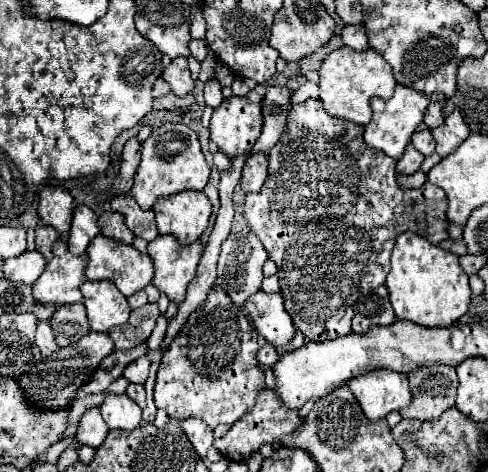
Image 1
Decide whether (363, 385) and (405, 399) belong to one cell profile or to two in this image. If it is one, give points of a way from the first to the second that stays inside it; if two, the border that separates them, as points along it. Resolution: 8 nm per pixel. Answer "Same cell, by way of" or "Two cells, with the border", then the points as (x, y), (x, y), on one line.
Same cell, by way of (382, 383)

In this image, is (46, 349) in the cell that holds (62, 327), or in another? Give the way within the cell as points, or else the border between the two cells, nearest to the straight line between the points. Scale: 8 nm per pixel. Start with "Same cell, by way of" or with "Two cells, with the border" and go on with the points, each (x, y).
Two cells, with the border (49, 321), (55, 336), (56, 344), (59, 344), (59, 347), (62, 348)

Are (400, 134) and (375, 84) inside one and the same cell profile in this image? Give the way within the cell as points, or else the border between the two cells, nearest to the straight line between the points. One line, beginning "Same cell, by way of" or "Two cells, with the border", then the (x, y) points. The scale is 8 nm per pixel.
Two cells, with the border (364, 126), (371, 121), (371, 99), (376, 96), (383, 99), (392, 97), (398, 84)

